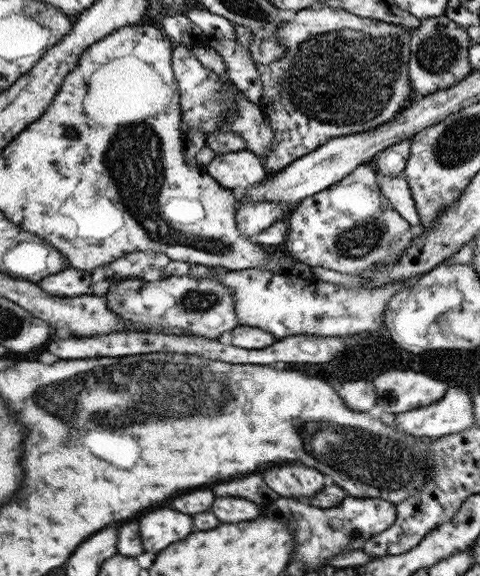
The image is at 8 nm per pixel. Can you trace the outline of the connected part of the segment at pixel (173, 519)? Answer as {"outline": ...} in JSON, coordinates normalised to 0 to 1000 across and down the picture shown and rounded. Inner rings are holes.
{"outline":[[[323,885],[290,903],[294,934],[302,958],[331,962],[352,944],[390,934],[402,924],[402,903],[390,892],[365,885]]]}

